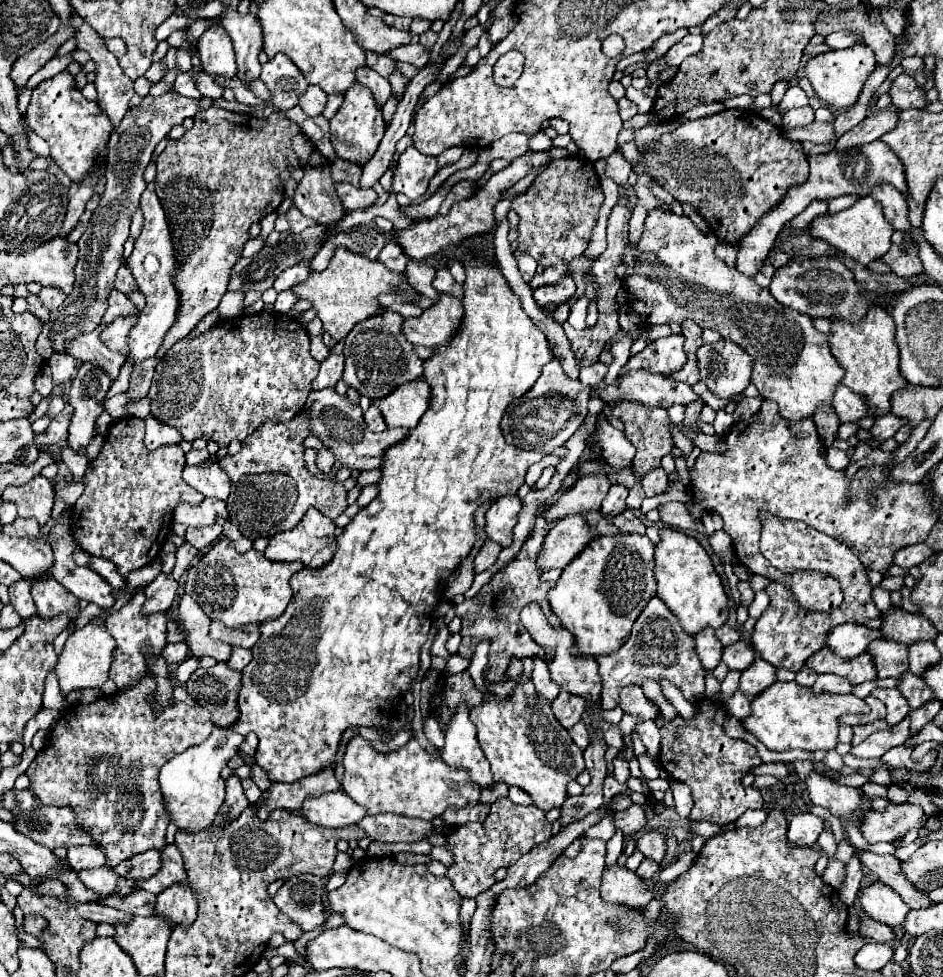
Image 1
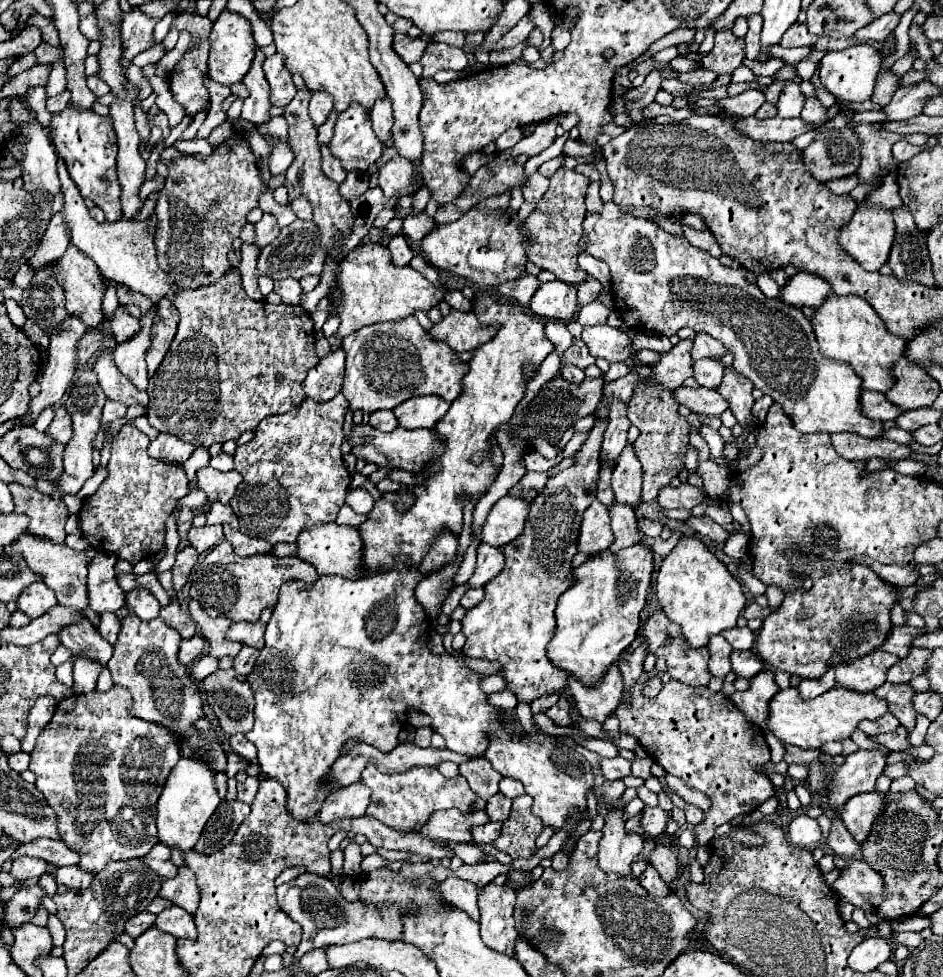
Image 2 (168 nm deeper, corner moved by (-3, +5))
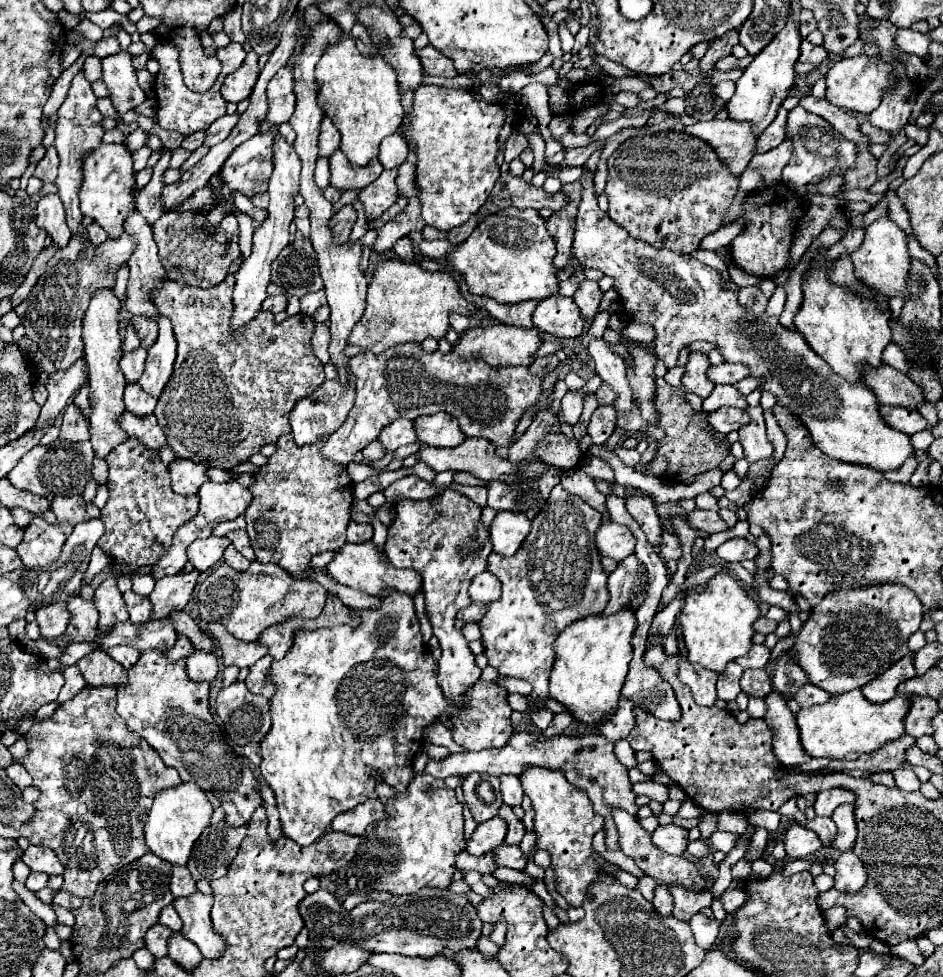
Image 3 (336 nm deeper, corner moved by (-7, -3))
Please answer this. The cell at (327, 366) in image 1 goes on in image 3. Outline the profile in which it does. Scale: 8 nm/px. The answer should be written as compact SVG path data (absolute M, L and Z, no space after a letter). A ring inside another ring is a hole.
M348 372L348 384L342 384L338 378L336 380L324 380L324 384L320 388L316 388L310 396L302 398L296 408L292 410L292 436L296 440L296 444L304 446L304 444L312 444L316 442L320 436L324 434L332 434L336 432L336 428L344 422L344 418L348 416L352 404L354 404L354 396L352 396L352 374Z

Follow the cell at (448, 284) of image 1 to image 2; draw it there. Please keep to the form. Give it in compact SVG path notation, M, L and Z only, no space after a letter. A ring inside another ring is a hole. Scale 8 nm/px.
M450 290L444 300L446 300L446 302L450 304L450 308L454 308L454 310L460 310L460 312L470 312L470 310L472 310L470 300L466 300L466 298L462 296L462 292L458 292L458 290Z

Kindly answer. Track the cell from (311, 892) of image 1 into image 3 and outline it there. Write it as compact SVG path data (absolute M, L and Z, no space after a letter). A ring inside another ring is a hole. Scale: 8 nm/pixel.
M320 888L300 902L300 916L310 932L312 944L318 948L348 944L370 952L426 958L440 954L446 946L452 950L476 948L476 938L482 932L482 920L478 918L476 908L462 894L436 888L422 888L418 894L392 896L390 902L364 902L350 912L344 910L328 890Z

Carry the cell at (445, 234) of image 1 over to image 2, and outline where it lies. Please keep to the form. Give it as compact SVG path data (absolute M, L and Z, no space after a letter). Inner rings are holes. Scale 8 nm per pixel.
M510 194L492 196L482 200L460 220L436 226L436 230L422 240L422 252L432 266L450 270L474 282L478 288L498 286L516 280L526 272L526 248L530 236L522 232L522 225L517 212L510 208Z

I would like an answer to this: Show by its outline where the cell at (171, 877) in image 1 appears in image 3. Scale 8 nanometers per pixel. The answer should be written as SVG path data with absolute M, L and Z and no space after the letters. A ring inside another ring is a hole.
M194 892L186 898L176 898L172 906L176 908L178 916L182 918L184 926L182 932L194 944L198 944L204 958L218 958L224 950L224 938L214 934L210 922L210 908L212 908L212 894Z

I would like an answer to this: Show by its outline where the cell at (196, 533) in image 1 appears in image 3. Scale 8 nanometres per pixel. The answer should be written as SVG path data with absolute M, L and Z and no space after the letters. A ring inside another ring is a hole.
M210 536L204 540L194 540L188 546L188 560L192 562L192 566L200 572L210 570L216 562L222 560L224 550L230 546L230 540L226 536L218 538L218 536Z

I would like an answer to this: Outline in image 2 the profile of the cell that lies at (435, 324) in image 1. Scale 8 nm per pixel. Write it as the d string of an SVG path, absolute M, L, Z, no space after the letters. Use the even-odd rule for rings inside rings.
M450 310L446 318L442 318L438 324L432 326L430 336L434 340L446 342L454 352L468 352L472 348L478 348L480 344L488 342L496 334L496 328L484 328L474 312L460 312Z

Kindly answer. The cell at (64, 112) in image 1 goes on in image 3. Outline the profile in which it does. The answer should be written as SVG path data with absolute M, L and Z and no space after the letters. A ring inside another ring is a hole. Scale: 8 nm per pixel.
M100 142L98 148L94 148L90 154L82 158L82 172L84 172L84 180L80 188L82 214L94 218L94 222L98 222L108 232L108 238L118 238L124 232L124 228L118 232L118 222L120 226L124 224L124 216L128 214L128 208L132 208L132 200L134 200L132 154L126 150L124 144Z

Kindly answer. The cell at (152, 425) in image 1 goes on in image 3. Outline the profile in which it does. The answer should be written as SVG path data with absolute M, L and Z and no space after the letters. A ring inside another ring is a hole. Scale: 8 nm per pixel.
M176 458L174 462L170 462L168 472L172 480L172 490L178 494L196 494L200 484L208 480L204 464L196 464L184 458Z

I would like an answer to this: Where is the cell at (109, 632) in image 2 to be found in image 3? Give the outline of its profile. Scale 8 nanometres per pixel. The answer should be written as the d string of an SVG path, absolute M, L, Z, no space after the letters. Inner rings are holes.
M114 646L114 648L108 648L108 656L112 656L116 662L120 662L128 670L136 662L136 656L140 656L140 652L128 646Z

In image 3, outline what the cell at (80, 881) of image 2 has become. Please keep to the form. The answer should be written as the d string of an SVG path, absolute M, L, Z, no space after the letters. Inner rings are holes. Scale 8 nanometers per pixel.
M58 890L56 896L54 896L54 904L60 904L60 906L72 910L72 908L80 908L82 898L80 896L74 896L74 894L66 892L66 890Z

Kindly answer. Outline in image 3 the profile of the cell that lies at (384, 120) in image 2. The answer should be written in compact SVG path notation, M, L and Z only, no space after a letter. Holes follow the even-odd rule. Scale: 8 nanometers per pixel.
M400 134L386 136L380 144L380 162L386 170L398 168L404 162L406 154L408 154L408 148L406 148L406 142Z

